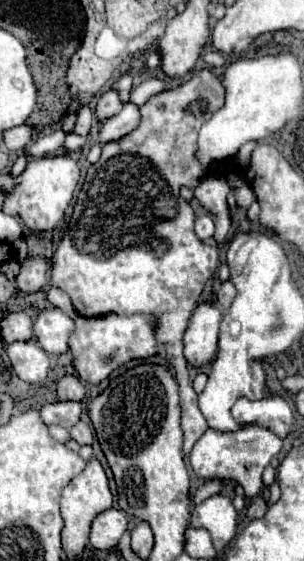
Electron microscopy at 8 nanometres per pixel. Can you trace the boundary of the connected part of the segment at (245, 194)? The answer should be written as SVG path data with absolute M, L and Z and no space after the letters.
M242 184L240 188L236 188L236 202L238 202L238 206L248 208L254 200L256 200L256 196L254 196L254 192L252 192L252 188L248 184Z

